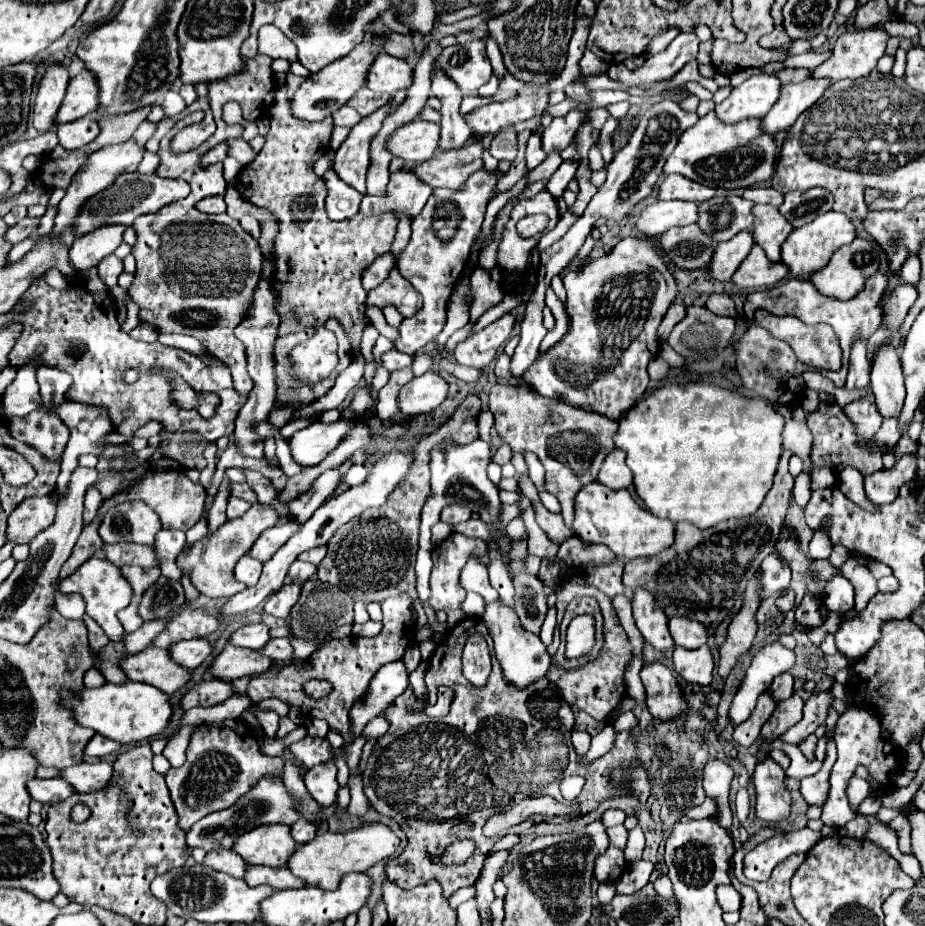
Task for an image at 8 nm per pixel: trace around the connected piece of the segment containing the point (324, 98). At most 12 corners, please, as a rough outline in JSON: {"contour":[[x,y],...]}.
{"contour":[[385,38],[363,44],[311,74],[291,114],[319,122],[363,88]]}

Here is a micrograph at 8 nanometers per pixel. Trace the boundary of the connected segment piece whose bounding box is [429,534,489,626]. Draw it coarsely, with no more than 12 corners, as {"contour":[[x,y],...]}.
{"contour":[[451,534],[433,550],[431,598],[447,626],[465,618],[459,574],[469,558],[489,562],[481,538]]}

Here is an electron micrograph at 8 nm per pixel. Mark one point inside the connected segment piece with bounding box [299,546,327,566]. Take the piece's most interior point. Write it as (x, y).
(315, 555)

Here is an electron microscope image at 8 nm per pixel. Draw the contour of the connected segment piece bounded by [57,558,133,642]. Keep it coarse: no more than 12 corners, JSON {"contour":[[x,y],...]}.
{"contour":[[83,562],[61,578],[109,640],[123,640],[117,612],[133,592],[115,564]]}

